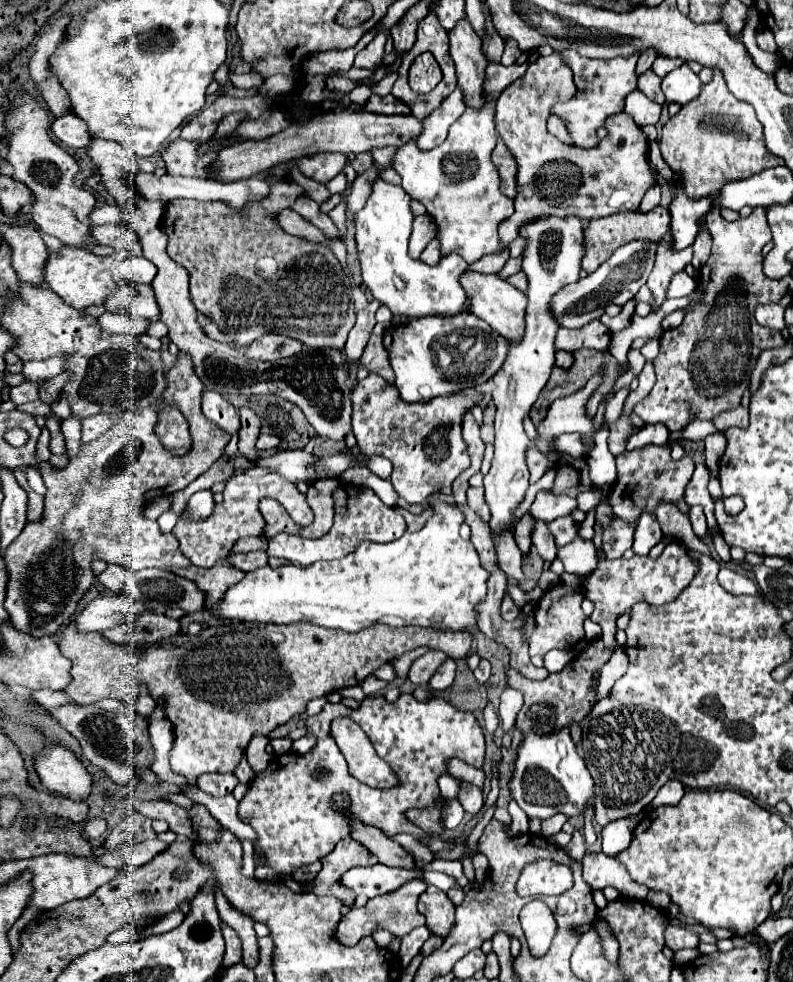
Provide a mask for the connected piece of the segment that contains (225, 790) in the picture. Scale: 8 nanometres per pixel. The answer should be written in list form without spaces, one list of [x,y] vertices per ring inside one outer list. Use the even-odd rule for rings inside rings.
[[[207,774],[207,776],[199,776],[199,784],[197,788],[211,794],[211,796],[225,796],[231,794],[233,788],[239,784],[235,774]]]

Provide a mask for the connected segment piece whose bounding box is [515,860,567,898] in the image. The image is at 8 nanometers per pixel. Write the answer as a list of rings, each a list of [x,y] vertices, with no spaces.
[[[535,860],[523,866],[523,872],[517,880],[517,894],[519,896],[537,896],[537,894],[551,894],[551,868],[567,868],[565,864],[553,860]]]

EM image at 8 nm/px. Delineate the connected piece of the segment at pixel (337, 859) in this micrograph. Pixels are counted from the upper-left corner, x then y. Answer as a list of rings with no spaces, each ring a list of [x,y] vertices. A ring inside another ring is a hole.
[[[347,836],[347,840],[341,840],[329,852],[329,856],[322,859],[321,872],[317,874],[315,880],[309,882],[307,892],[335,896],[335,898],[343,900],[343,904],[347,908],[353,908],[355,894],[341,884],[341,876],[355,866],[371,866],[377,862],[379,860],[375,860],[375,856],[371,852],[367,852],[367,848],[363,848],[359,842],[355,842],[353,838]]]

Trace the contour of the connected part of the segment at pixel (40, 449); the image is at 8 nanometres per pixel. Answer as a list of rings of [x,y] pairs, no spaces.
[[[43,428],[41,436],[39,436],[35,456],[37,456],[37,460],[41,460],[41,462],[47,462],[49,456],[51,456],[51,452],[49,452],[49,430],[47,430],[47,428]]]

